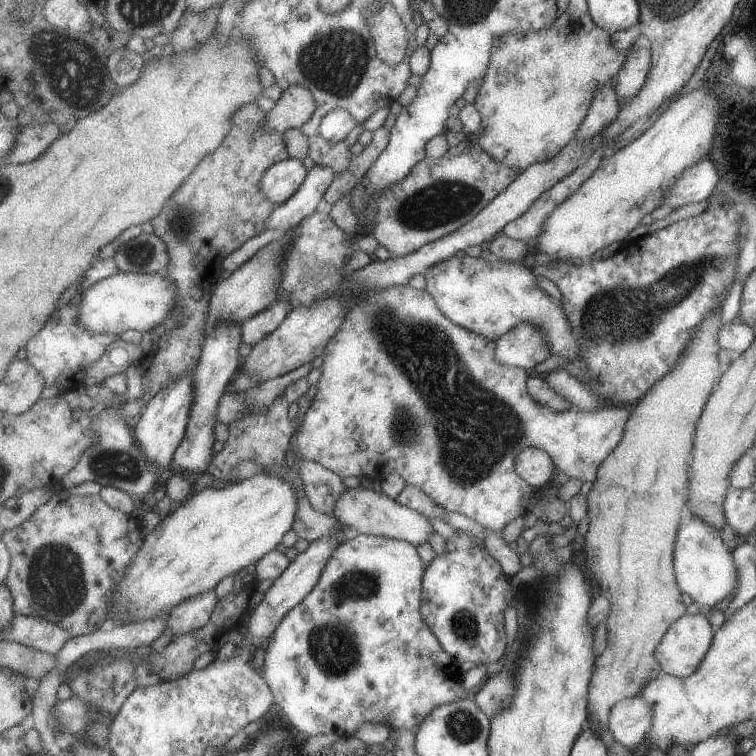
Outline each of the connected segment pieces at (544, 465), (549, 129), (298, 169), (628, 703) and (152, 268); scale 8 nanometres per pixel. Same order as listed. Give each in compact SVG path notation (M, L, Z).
M527 447L516 454L514 463L519 480L526 482L530 493L551 484L554 463L544 450Z
M575 23L566 28L549 27L526 33L505 32L495 38L489 52L487 70L477 85L473 103L480 116L479 128L474 136L489 158L518 172L533 163L553 158L574 138L587 114L595 90L619 72L628 54L628 51L614 49L610 33L606 30L594 25L589 32L585 32L578 29Z
M289 157L271 166L263 176L263 194L279 207L302 188L308 175L302 159Z
M642 695L617 701L609 710L607 726L615 741L633 750L649 740L651 710Z
M143 233L120 244L113 256L123 272L157 274L168 268L171 257L165 241L153 233Z

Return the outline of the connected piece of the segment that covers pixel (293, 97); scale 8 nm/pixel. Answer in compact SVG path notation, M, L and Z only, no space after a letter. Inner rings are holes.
M291 86L282 91L282 96L267 113L267 126L282 135L291 128L307 124L318 104L313 92L305 86Z

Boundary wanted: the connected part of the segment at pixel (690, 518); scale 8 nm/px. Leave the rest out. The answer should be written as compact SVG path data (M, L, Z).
M687 503L682 506L680 518L672 552L675 580L681 592L688 594L697 604L711 609L717 602L735 594L737 570L731 558L732 551L723 544L722 531L695 518Z

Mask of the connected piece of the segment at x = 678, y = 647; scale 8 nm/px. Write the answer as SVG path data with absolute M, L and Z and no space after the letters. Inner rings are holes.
M700 613L683 615L667 627L653 650L663 673L685 678L703 660L713 636L707 619Z

